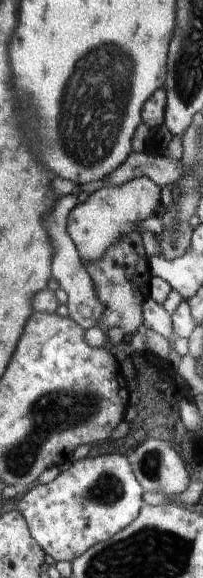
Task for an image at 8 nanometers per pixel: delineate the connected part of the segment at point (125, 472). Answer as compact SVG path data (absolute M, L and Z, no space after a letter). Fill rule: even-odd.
M107 454L72 462L72 466L66 471L60 471L54 480L45 485L37 485L23 495L18 511L25 518L32 538L45 554L52 556L56 562L72 562L91 546L126 528L144 505L143 494L144 490L136 480L128 459L121 454Z

